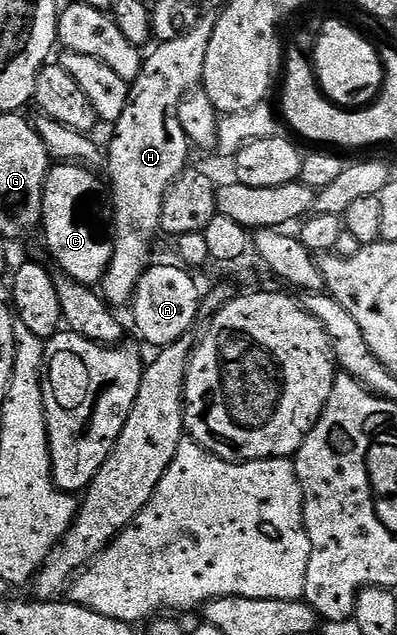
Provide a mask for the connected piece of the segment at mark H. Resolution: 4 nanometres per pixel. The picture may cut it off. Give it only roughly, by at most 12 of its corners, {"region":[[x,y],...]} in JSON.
{"region":[[215,19],[152,46],[113,125],[108,304],[130,304],[189,163]]}

